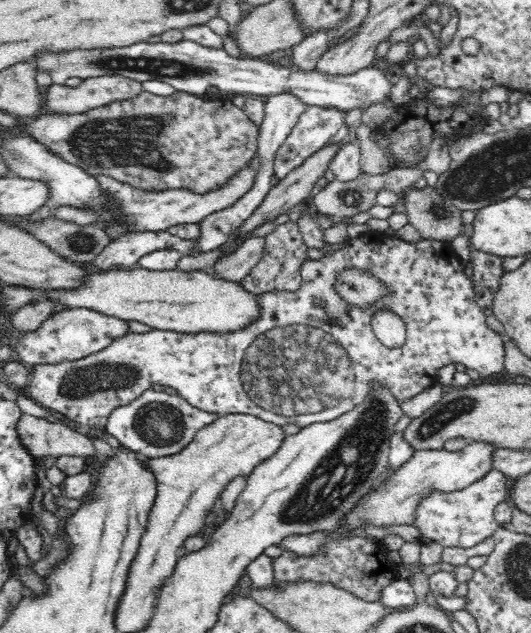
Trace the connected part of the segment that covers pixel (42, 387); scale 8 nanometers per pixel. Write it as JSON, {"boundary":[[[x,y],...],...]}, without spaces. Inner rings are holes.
{"boundary":[[[369,229],[366,232],[361,233],[355,238],[349,238],[345,242],[345,247],[339,250],[335,250],[331,253],[325,253],[319,259],[305,260],[301,266],[301,278],[302,283],[295,292],[289,290],[273,290],[273,292],[261,292],[261,294],[255,295],[255,301],[259,303],[260,316],[247,327],[241,328],[239,331],[229,333],[217,333],[217,332],[199,332],[199,333],[181,333],[169,330],[153,329],[145,334],[132,334],[129,333],[126,336],[121,336],[119,339],[113,340],[113,343],[107,348],[103,348],[103,351],[95,352],[83,360],[75,360],[75,362],[63,362],[63,364],[43,364],[31,367],[31,378],[28,383],[27,392],[31,396],[32,400],[51,410],[51,413],[62,414],[63,416],[79,422],[83,426],[89,426],[89,428],[97,430],[99,434],[103,432],[105,434],[106,424],[109,415],[113,410],[120,406],[131,404],[137,398],[143,396],[145,390],[151,390],[154,384],[162,385],[163,387],[171,387],[179,391],[180,397],[185,399],[189,404],[205,411],[207,413],[215,413],[217,418],[225,416],[226,414],[245,414],[259,419],[279,425],[280,427],[285,424],[295,424],[299,428],[305,428],[307,425],[320,422],[331,422],[339,418],[347,411],[352,411],[357,405],[360,405],[365,398],[373,396],[375,388],[387,388],[390,396],[395,398],[395,401],[399,403],[399,406],[417,396],[423,391],[431,388],[439,383],[439,369],[450,364],[462,364],[467,369],[472,368],[477,370],[481,376],[485,379],[489,379],[489,376],[503,372],[505,367],[505,346],[503,338],[497,332],[494,332],[486,324],[486,316],[483,313],[483,308],[476,303],[474,293],[474,283],[467,278],[463,271],[464,264],[459,258],[459,255],[452,249],[451,243],[421,239],[418,242],[410,243],[397,238],[397,236],[391,236],[391,234],[383,232],[375,232]],[[345,268],[360,268],[360,270],[366,270],[373,276],[382,280],[385,284],[388,284],[392,288],[391,300],[385,300],[385,302],[377,301],[372,307],[368,309],[361,309],[355,307],[347,301],[344,301],[339,297],[337,291],[333,289],[335,284],[335,276],[345,270]],[[312,296],[318,296],[325,302],[325,308],[315,307],[313,304]],[[377,311],[391,311],[397,313],[397,315],[404,320],[406,324],[406,342],[403,347],[400,348],[388,348],[384,346],[373,331],[371,320]]]}

